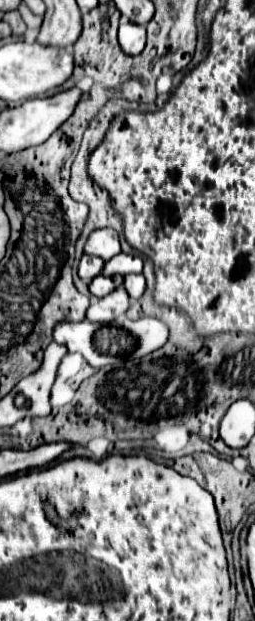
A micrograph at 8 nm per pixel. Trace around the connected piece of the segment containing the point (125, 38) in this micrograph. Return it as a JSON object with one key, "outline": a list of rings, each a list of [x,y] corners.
{"outline":[[[121,17],[119,23],[119,45],[127,55],[139,55],[145,49],[147,41],[147,31],[141,25],[135,25]]]}

